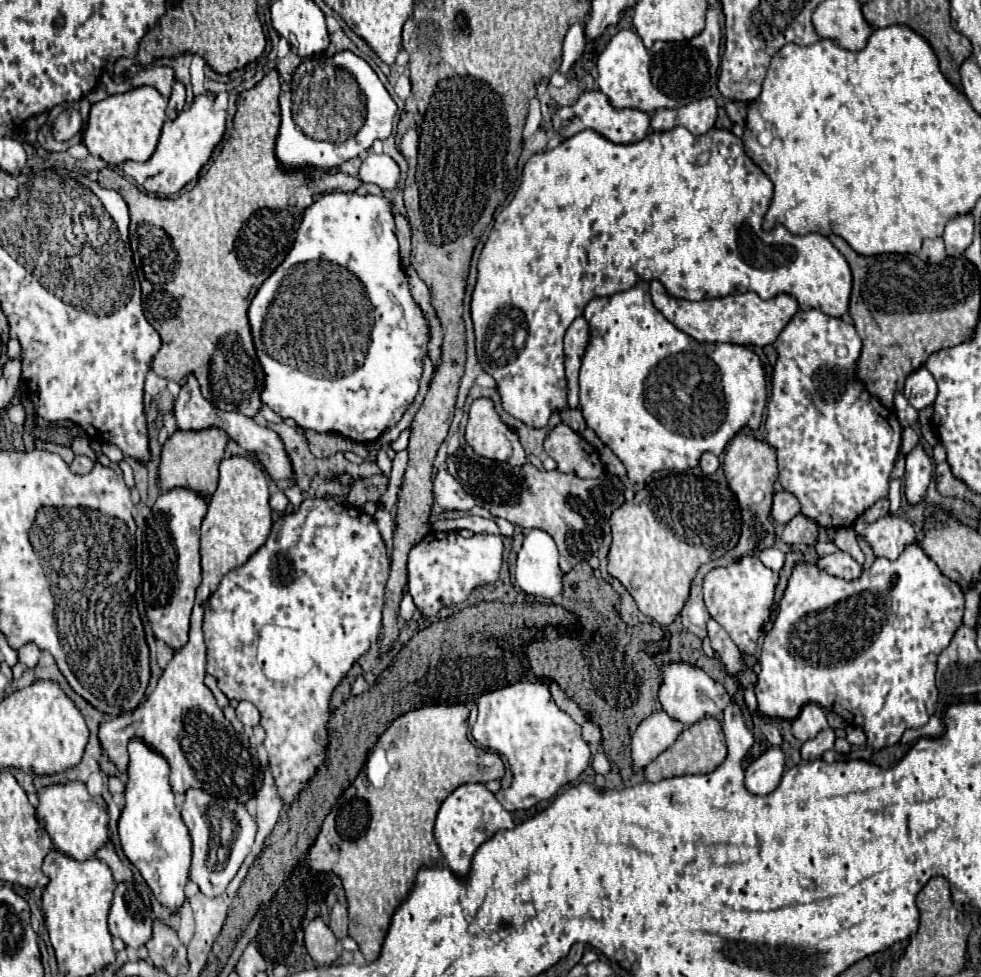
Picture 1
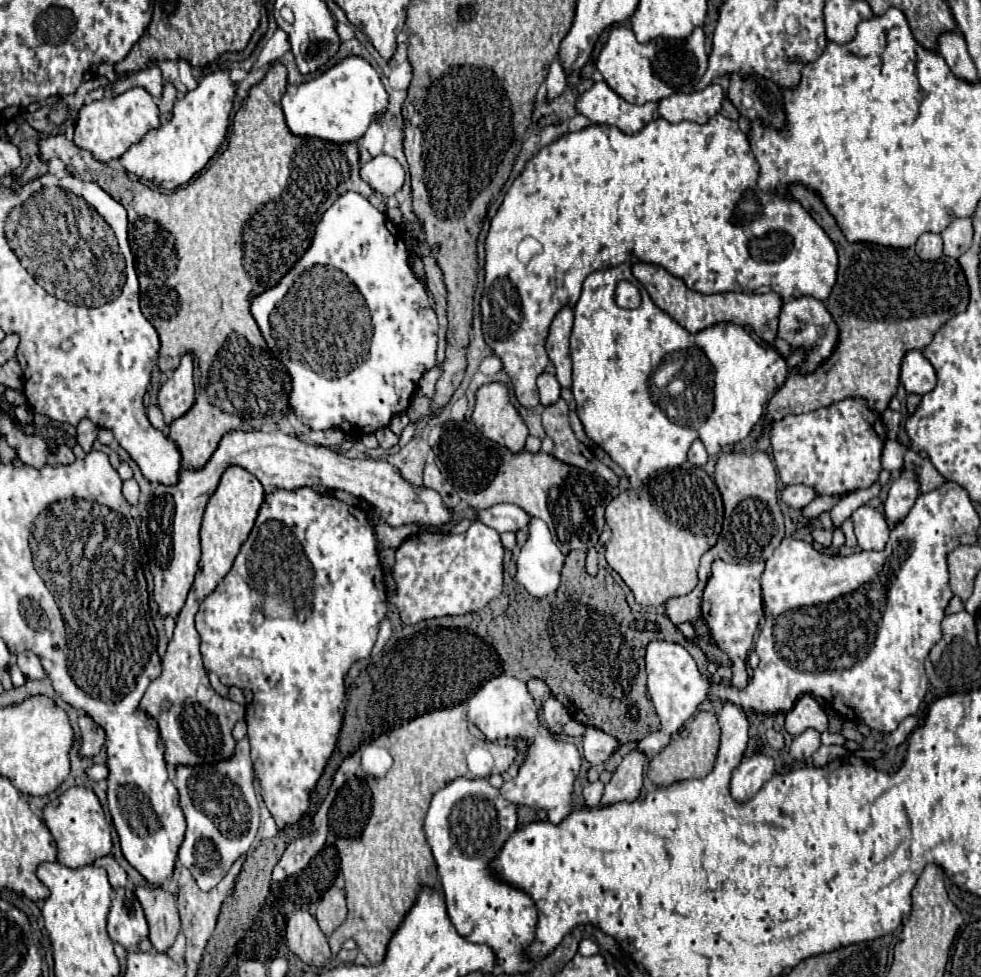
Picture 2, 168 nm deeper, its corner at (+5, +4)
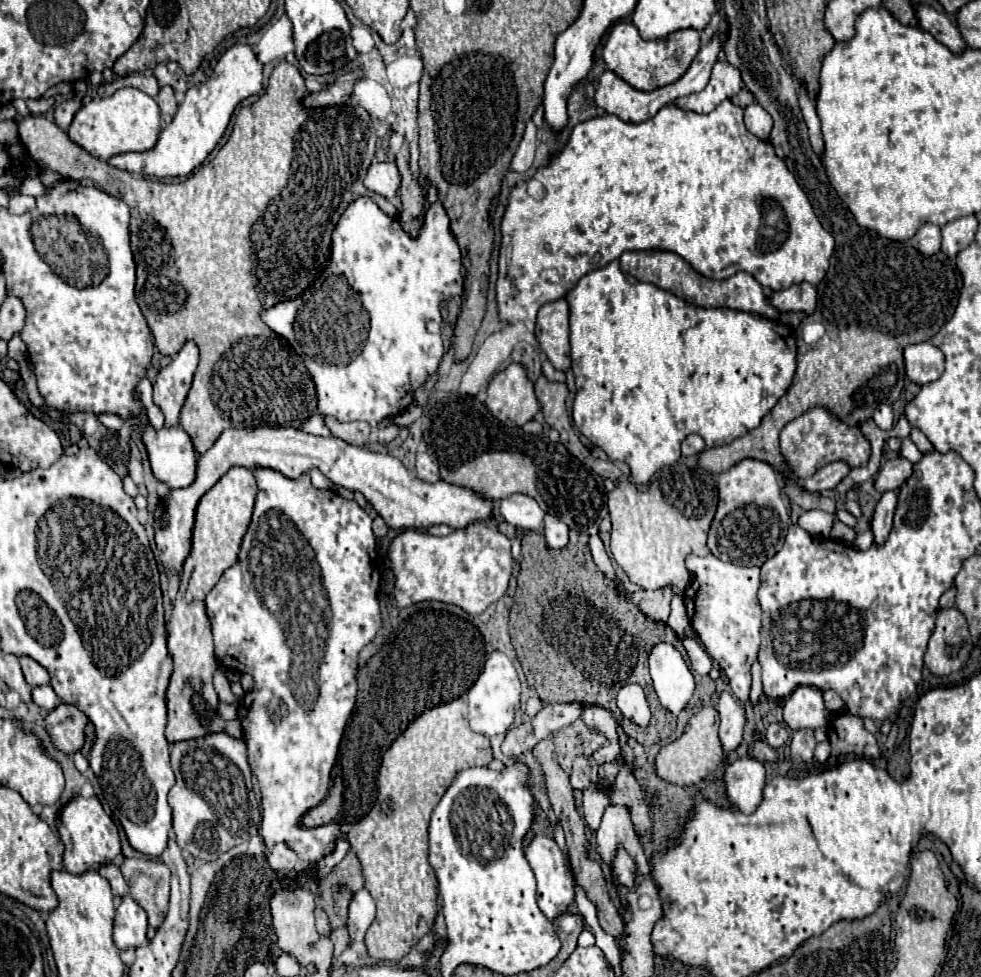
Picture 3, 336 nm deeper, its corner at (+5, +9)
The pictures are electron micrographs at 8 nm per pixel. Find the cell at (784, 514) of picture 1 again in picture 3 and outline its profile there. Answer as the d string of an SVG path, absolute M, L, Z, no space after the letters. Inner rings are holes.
M836 460L832 464L826 464L822 470L818 470L814 476L804 480L804 488L808 492L826 492L836 488L850 472L852 468L844 464L844 460Z

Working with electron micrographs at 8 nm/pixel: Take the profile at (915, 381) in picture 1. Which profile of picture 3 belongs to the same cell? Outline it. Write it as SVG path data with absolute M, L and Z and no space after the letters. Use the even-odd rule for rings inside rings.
M930 340L912 344L904 350L906 374L916 384L928 384L940 378L944 372L944 354Z

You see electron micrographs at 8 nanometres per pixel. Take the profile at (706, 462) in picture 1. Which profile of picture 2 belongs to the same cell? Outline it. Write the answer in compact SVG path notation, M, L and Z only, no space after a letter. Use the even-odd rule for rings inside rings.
M696 439L696 441L692 443L692 447L690 447L690 451L688 451L688 461L690 461L692 465L700 465L700 467L706 465L706 461L708 461L708 453L706 453L702 441Z

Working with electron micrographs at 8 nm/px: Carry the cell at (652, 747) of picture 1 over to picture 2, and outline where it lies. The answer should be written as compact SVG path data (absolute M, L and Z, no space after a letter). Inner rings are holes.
M634 747L618 765L614 777L606 785L602 803L610 805L616 801L634 801L640 795L644 763L646 763L646 755L638 747Z

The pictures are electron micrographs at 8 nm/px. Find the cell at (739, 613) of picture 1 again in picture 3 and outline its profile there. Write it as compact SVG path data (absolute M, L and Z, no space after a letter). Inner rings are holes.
M686 556L686 568L692 574L692 602L694 608L690 624L702 640L706 652L722 666L730 680L732 694L744 704L748 700L752 676L750 668L758 658L760 650L760 618L762 610L758 604L758 586L760 586L760 568L736 566L732 562L722 562L716 556Z

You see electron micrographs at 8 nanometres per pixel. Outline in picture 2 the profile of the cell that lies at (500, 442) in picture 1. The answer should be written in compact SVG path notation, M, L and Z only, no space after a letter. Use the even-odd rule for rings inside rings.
M488 383L478 389L472 423L484 439L504 445L512 453L524 451L528 429L512 407L506 385Z

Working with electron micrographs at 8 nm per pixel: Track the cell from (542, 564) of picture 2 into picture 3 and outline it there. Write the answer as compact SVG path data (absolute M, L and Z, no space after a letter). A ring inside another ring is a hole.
M546 514L544 518L544 536L550 548L564 548L568 544L568 524L564 524L558 516Z

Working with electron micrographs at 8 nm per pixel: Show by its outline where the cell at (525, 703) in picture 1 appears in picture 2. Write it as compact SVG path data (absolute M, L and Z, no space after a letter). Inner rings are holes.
M500 675L488 681L468 701L468 721L474 723L486 735L488 741L524 739L528 743L528 755L524 757L518 777L506 781L500 787L500 795L512 801L514 805L546 809L548 819L552 823L560 823L570 813L570 807L572 807L570 797L572 797L576 775L582 765L582 755L574 743L562 739L562 733L550 731L540 721L540 713L542 713L542 707L538 707L526 683L508 675Z

